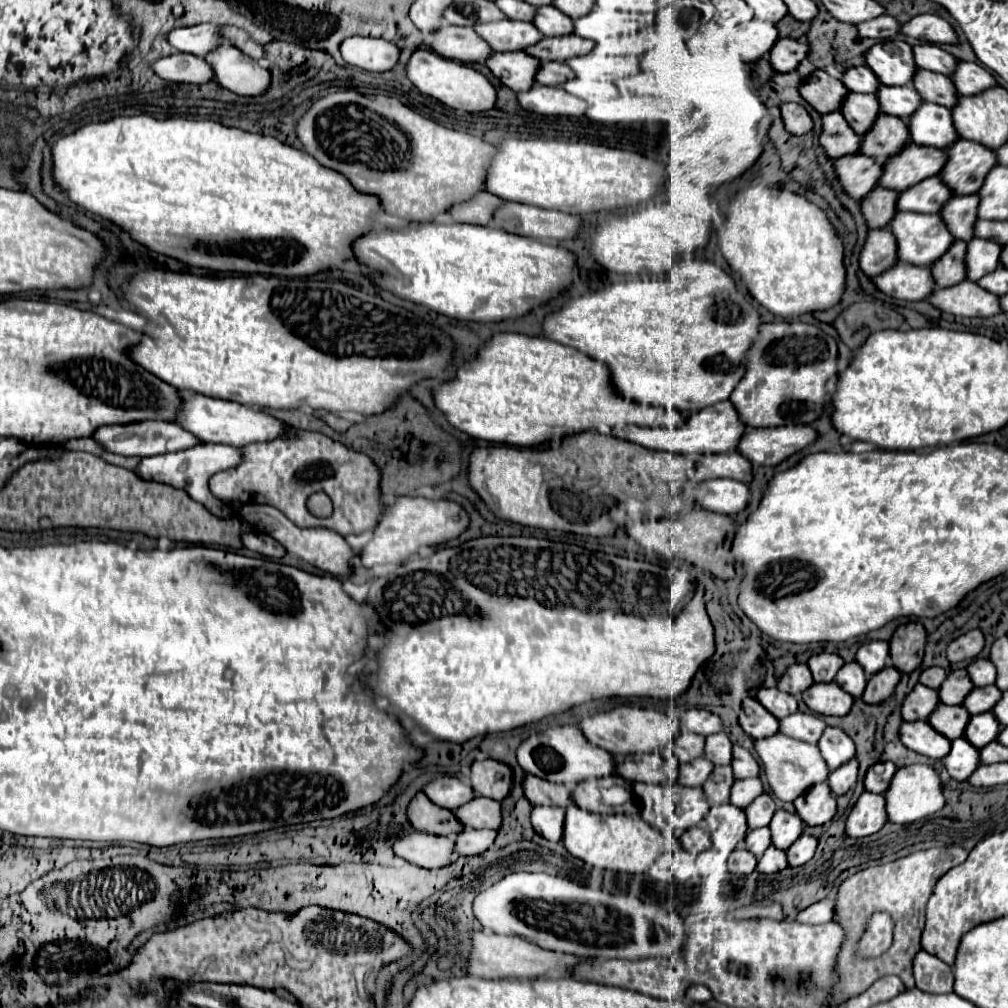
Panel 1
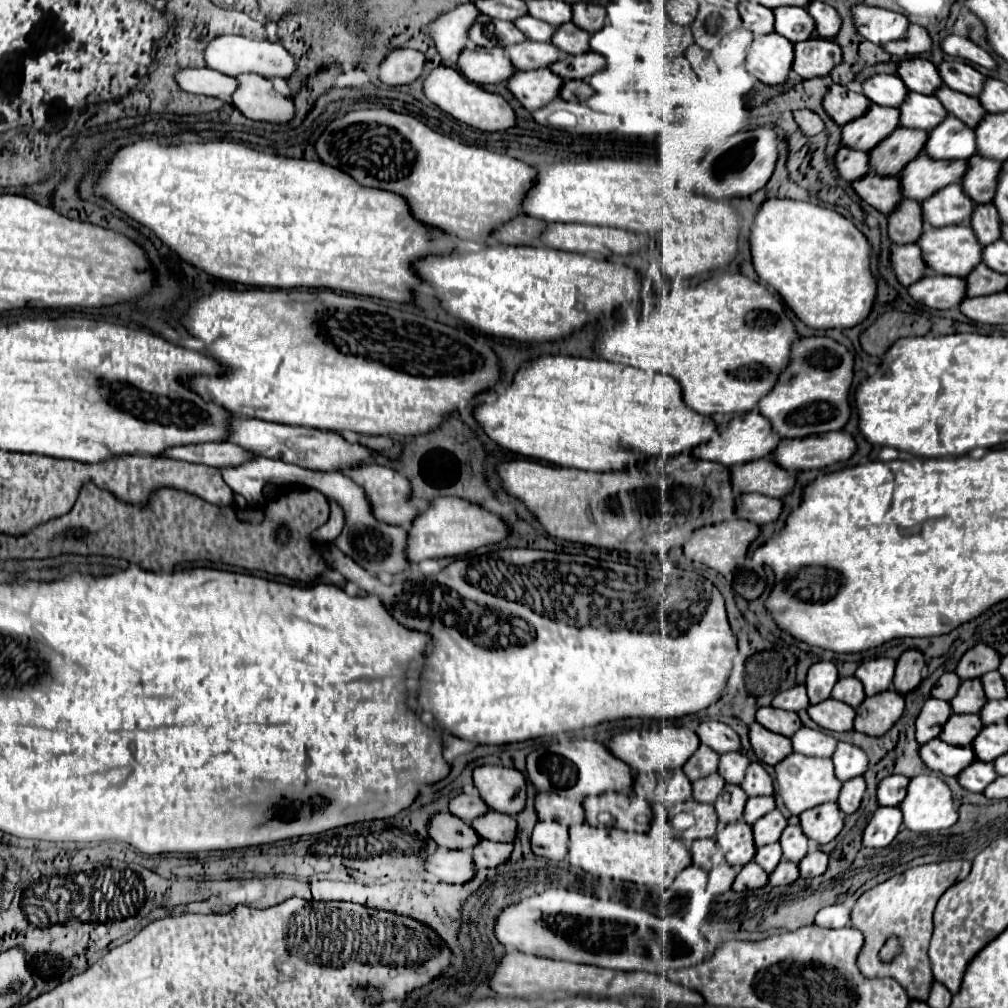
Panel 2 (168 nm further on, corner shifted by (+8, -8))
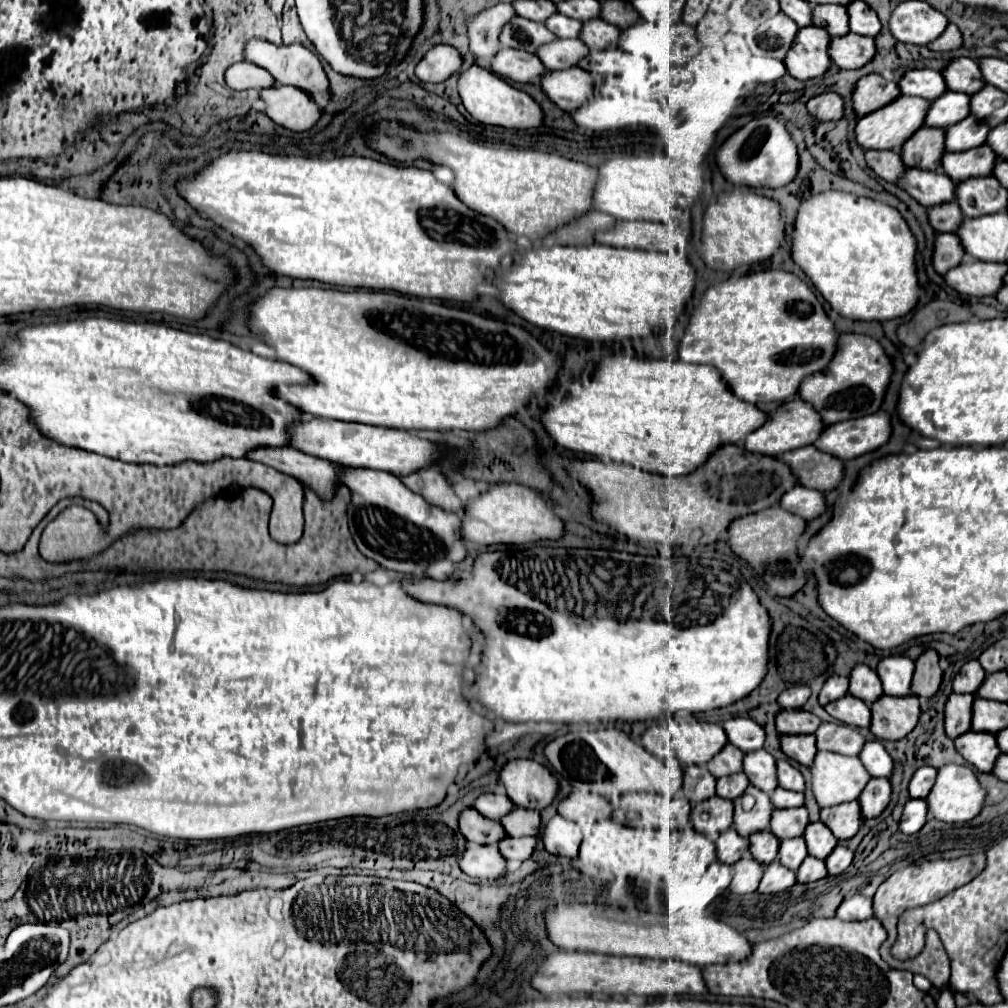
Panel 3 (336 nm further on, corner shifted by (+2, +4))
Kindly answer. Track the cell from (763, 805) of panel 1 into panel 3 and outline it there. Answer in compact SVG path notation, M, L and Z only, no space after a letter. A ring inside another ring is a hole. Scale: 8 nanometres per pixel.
M789 807L789 809L773 809L769 831L779 837L799 837L807 825L807 809L805 807Z

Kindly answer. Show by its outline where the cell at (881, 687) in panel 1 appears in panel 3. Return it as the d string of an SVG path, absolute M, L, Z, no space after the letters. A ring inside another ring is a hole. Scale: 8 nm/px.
M881 695L871 703L871 733L881 739L897 741L905 737L919 719L919 699L915 695L889 697Z

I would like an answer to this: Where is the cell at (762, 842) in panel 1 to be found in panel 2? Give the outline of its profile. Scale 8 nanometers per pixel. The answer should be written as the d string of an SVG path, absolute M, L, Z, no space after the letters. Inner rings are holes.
M779 843L759 847L759 849L757 849L757 857L755 857L755 861L757 861L767 873L773 873L773 869L781 863L781 859L783 859L783 853L781 853L781 845L779 845Z

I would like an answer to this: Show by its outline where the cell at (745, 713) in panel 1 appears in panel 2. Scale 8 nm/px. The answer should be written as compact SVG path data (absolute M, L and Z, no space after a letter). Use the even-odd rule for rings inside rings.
M757 723L749 727L749 739L755 755L771 767L775 767L779 761L789 757L789 753L793 753L793 743L787 737L769 733L767 729L761 729L761 725Z

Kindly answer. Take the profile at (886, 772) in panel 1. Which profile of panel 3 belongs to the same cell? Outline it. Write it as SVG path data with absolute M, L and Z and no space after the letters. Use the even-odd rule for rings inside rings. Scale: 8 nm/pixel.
M919 767L915 769L909 785L907 785L907 791L909 791L909 797L915 797L915 799L923 799L929 789L931 789L931 781L935 779L935 773L937 769L931 769L931 767Z

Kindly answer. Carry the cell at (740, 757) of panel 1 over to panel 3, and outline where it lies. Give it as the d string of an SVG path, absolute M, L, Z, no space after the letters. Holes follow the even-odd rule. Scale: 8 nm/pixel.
M777 761L777 783L779 783L779 787L791 789L791 791L803 791L805 789L803 775L799 773L799 769L789 765L787 761Z

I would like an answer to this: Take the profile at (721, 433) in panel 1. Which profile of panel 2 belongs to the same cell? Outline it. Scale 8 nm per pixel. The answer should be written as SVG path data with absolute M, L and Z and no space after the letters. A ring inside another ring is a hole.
M751 411L751 413L735 417L727 427L721 429L717 439L711 439L711 441L695 447L693 455L699 459L717 461L717 463L723 463L727 467L735 467L735 465L743 465L743 463L749 463L755 459L771 457L773 451L777 449L779 441L781 441L781 437L777 437L773 433L771 421L767 417L761 417L761 413L757 413L757 411Z

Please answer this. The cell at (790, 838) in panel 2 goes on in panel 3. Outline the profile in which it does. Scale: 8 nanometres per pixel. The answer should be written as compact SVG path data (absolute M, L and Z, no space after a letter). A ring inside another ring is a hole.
M819 821L819 823L809 823L803 831L803 839L807 843L809 855L823 859L831 849L837 845L837 837Z

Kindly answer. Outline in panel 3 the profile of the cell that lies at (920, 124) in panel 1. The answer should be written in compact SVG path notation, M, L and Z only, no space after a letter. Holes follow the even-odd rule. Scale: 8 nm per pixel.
M975 115L965 117L963 121L951 125L945 131L945 149L947 151L967 151L985 143L989 133L987 123L979 121Z

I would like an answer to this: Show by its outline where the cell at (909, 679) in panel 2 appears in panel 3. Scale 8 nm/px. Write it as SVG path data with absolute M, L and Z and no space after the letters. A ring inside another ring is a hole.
M925 649L919 659L915 661L915 673L911 681L911 693L931 697L941 683L941 667L939 667L939 655L935 649Z

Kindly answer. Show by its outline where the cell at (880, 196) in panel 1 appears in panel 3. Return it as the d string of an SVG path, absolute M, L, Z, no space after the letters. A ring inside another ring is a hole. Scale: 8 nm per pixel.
M953 201L927 207L927 217L929 217L931 227L939 233L943 233L943 231L953 233L959 227L959 221L961 221L959 207Z

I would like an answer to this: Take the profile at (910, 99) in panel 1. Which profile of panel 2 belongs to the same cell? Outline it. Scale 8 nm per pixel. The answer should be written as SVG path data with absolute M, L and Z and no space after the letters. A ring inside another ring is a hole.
M909 93L907 101L899 107L899 111L901 127L923 129L927 133L929 129L933 129L933 125L939 125L949 115L937 97L921 93Z

